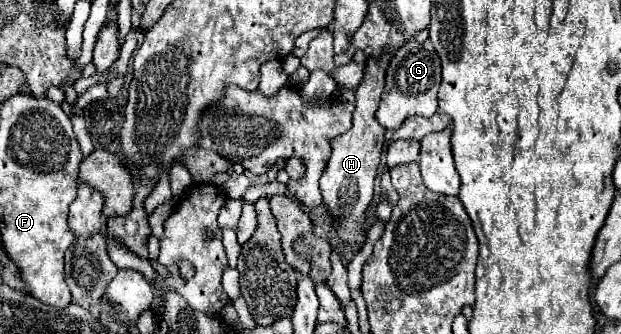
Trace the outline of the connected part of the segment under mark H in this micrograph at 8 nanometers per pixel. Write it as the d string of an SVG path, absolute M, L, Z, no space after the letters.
M383 60L383 64L367 64L367 80L357 88L357 108L353 112L353 126L349 132L335 136L331 140L331 158L327 164L327 172L321 176L321 196L323 204L327 208L327 214L331 216L331 228L335 230L339 238L341 252L347 252L347 244L351 246L351 252L361 250L367 240L367 232L363 230L369 204L373 200L373 182L377 176L377 168L381 162L381 150L385 144L385 128L375 120L375 110L379 106L379 96L385 86L385 68L389 60Z

